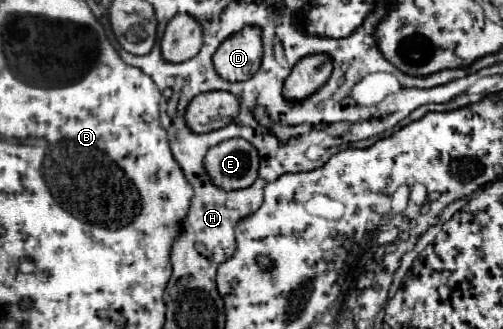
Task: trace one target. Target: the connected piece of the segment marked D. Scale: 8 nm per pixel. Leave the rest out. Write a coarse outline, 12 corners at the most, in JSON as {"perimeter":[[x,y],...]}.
{"perimeter":[[245,26],[215,52],[225,80],[249,80],[261,66],[259,26]]}

